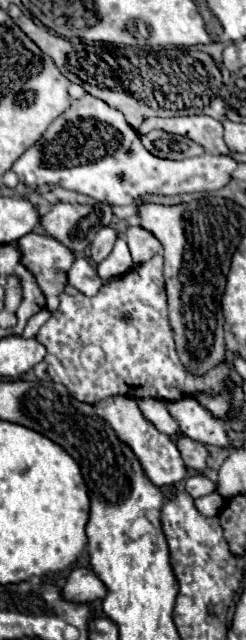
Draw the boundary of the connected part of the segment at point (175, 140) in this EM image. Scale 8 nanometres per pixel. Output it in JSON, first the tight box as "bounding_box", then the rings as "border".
{"bounding_box":[142,130,204,160],"border":[[[152,130],[146,136],[142,136],[144,148],[152,152],[158,158],[170,158],[170,160],[182,160],[188,156],[200,156],[204,154],[204,148],[196,142],[192,142],[186,136],[168,134],[164,130]]]}

